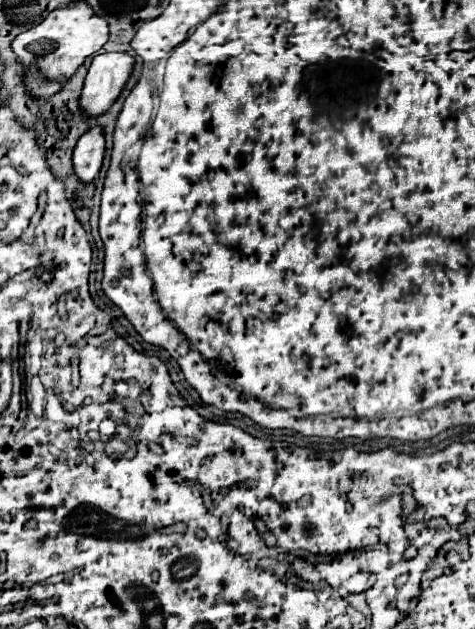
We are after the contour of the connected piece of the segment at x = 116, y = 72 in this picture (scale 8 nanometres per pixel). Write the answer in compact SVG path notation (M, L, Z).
M104 53L92 59L80 95L80 107L88 119L106 113L114 105L130 77L132 65L134 59L128 53Z

